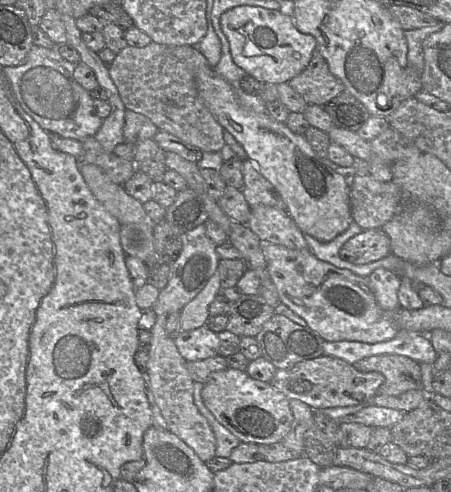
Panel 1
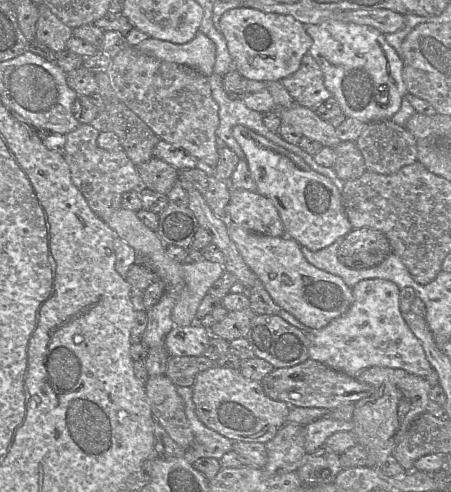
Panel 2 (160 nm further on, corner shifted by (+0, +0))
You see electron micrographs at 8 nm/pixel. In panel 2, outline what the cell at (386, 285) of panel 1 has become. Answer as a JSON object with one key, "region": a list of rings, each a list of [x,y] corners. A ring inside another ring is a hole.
{"region":[[[365,279],[356,283],[352,287],[353,300],[349,308],[325,327],[312,329],[306,333],[309,339],[309,358],[353,377],[371,366],[399,368],[411,374],[426,377],[432,366],[426,358],[420,340],[404,320],[400,310],[400,291],[401,289],[395,283],[385,279]]]}

